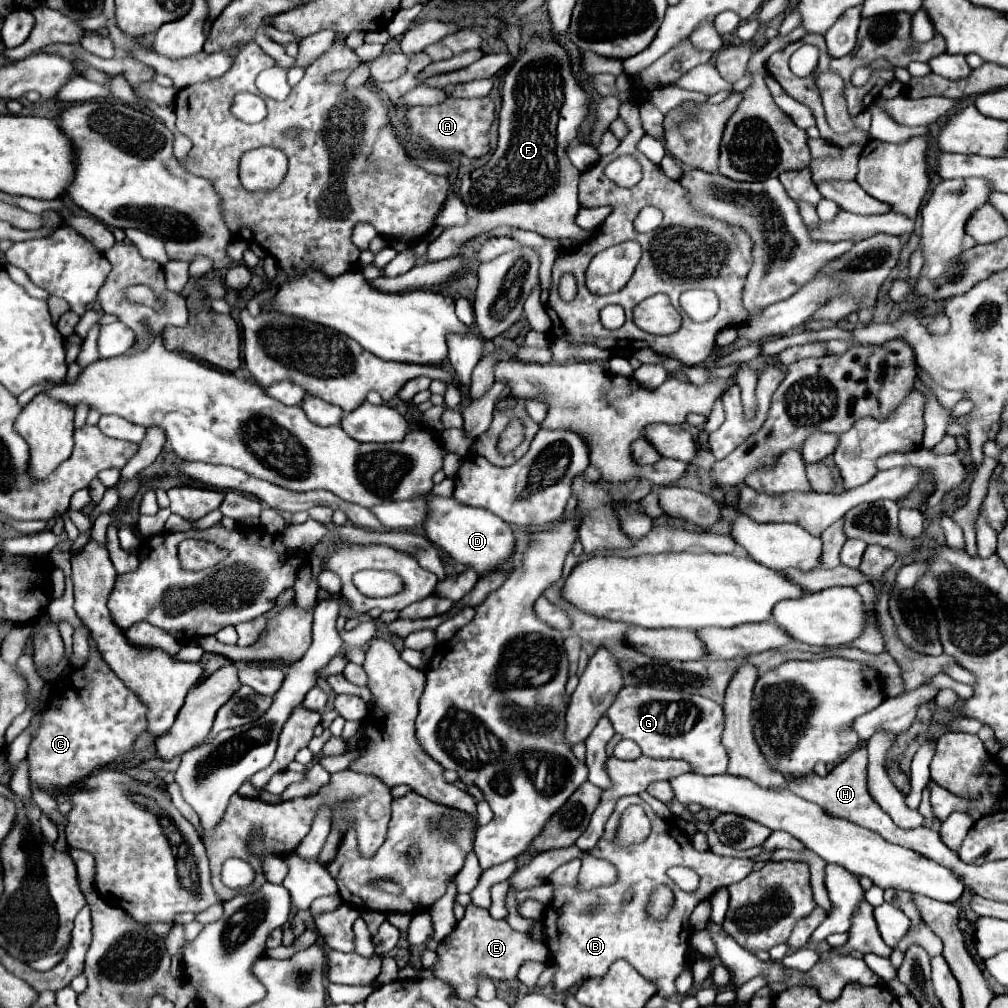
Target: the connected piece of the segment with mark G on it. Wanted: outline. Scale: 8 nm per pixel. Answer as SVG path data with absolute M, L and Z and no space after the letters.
M624 686L624 692L620 690L614 704L608 708L608 718L616 734L634 740L648 758L682 758L694 766L696 774L726 772L728 758L720 742L724 714L722 706L710 698L652 686Z

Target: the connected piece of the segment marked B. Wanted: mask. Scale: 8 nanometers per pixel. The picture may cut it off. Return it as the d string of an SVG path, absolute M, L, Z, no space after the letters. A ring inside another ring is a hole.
M624 796L618 800L612 816L608 818L606 822L606 828L604 828L604 834L600 838L600 842L596 844L594 850L590 850L590 854L594 854L596 858L602 858L602 860L608 860L614 864L614 868L618 870L618 878L612 886L606 886L606 888L594 888L594 890L580 890L578 888L578 870L580 870L580 862L568 862L564 866L560 866L550 878L548 882L554 886L554 898L552 902L548 904L546 909L546 916L544 916L544 934L546 934L546 944L548 944L548 950L554 958L554 962L558 964L556 968L556 974L554 974L554 988L556 992L568 992L572 986L578 986L580 982L584 982L586 978L598 978L598 976L604 976L608 972L608 968L616 962L616 960L626 960L628 964L632 964L632 968L636 972L640 972L644 978L648 978L650 982L656 984L658 988L658 994L662 998L672 998L678 994L676 990L676 978L684 972L684 970L690 970L690 962L688 962L688 940L690 940L690 924L688 924L688 916L692 914L692 910L696 908L698 902L710 898L710 894L720 888L720 886L726 886L726 884L734 884L734 882L740 882L744 880L752 868L754 868L754 860L752 858L726 858L726 856L716 856L712 854L710 850L706 852L696 852L690 844L690 838L678 830L676 826L672 826L668 820L662 820L658 818L650 806L640 798L640 796ZM632 804L638 804L644 808L646 816L650 818L652 822L652 832L650 836L642 842L642 844L636 844L636 846L628 846L628 848L618 848L612 844L614 840L614 832L616 832L616 826L618 826L618 820L620 820L620 814L624 812L624 808L632 806ZM672 866L688 866L692 868L698 876L700 876L700 886L696 892L684 892L680 890L666 874L668 868ZM658 886L670 886L672 892L674 892L674 904L672 904L672 910L668 912L666 918L650 918L646 914L646 906L650 902L650 896L652 896L652 890L658 888ZM596 908L594 914L590 914L590 910Z

